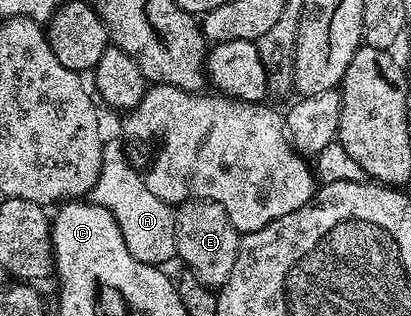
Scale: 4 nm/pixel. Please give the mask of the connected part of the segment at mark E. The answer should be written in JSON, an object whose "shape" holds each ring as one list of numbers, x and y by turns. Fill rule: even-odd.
{"shape":[[189,198,175,209,176,256,184,259,202,283,219,286,230,274,236,261,241,233,231,224,226,210,216,201]]}

